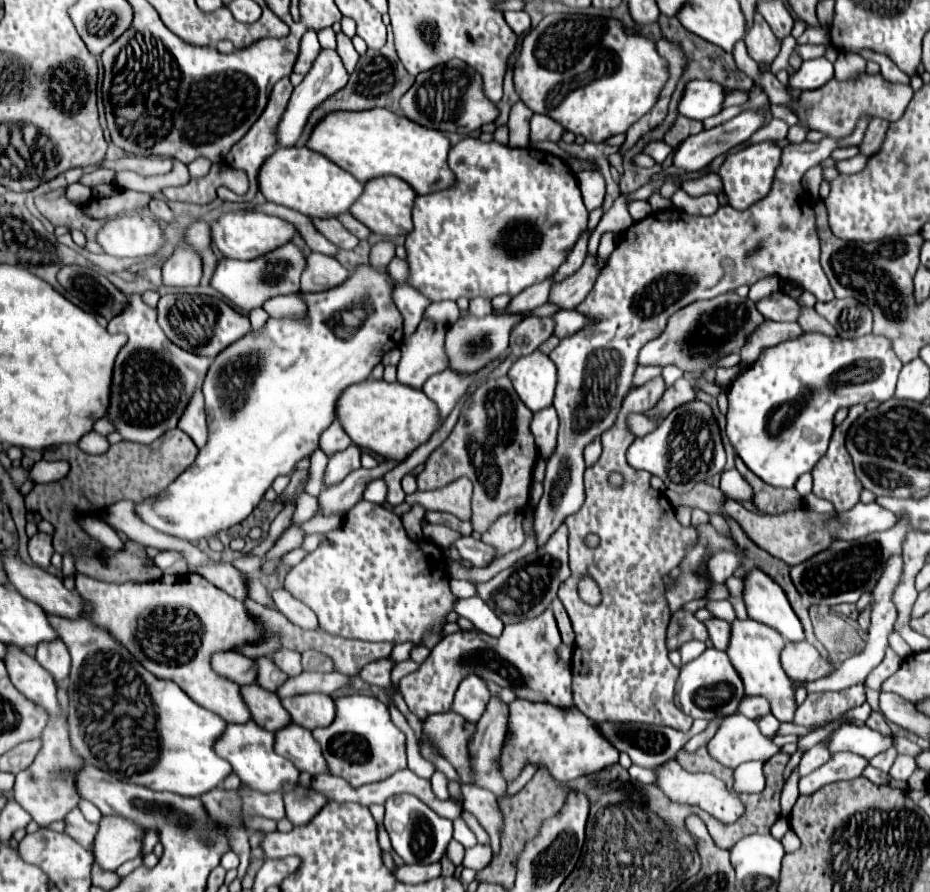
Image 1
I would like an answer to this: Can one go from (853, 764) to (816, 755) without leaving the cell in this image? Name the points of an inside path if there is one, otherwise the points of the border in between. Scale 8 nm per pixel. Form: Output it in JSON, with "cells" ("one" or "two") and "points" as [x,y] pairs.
{"cells":"two","points":[[801,778],[812,774],[816,769],[828,763],[831,759],[831,754]]}

